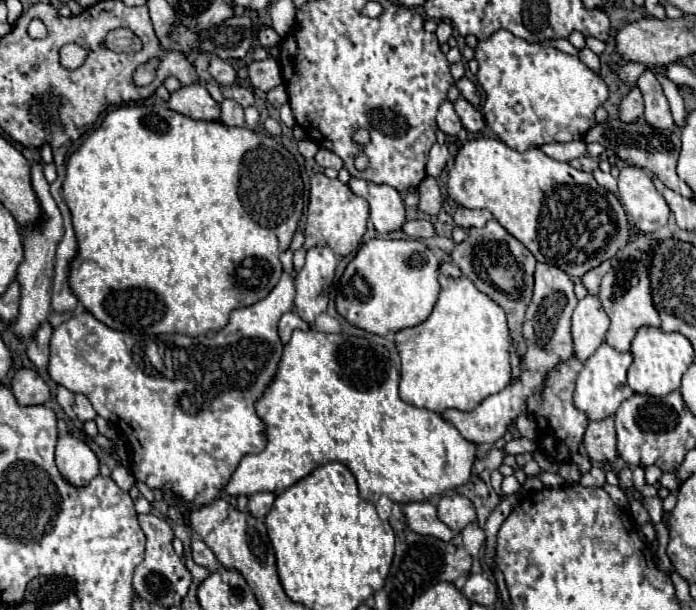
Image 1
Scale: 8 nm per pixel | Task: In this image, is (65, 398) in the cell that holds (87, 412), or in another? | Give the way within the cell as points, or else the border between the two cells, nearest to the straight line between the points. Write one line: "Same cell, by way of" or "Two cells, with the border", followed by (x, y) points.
Two cells, with the border (76, 394), (76, 396), (74, 397), (74, 406), (72, 407), (72, 409), (74, 409), (74, 413), (76, 413), (78, 421), (84, 424)

